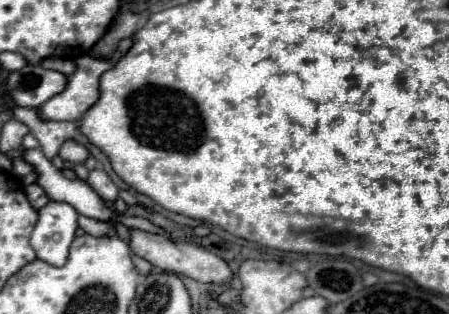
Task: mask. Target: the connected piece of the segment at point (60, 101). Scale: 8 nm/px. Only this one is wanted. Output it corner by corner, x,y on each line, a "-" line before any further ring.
89,55
77,57
75,63
77,71
67,77
69,83
65,91
39,107
43,119
79,121
79,117
99,101
99,77
115,65
115,61
95,59

